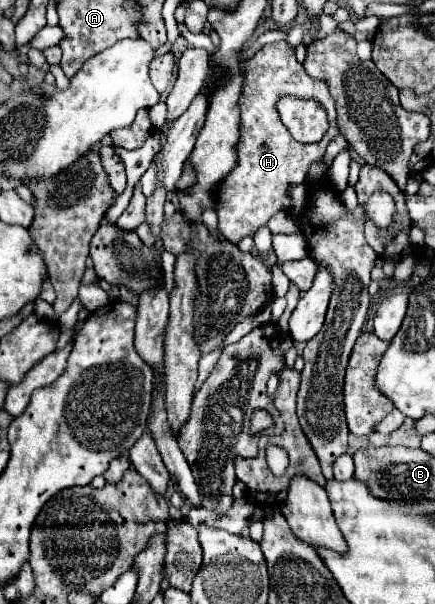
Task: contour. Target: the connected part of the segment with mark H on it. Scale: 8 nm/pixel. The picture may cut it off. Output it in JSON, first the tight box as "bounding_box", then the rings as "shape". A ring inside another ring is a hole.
{"bounding_box":[218,40,338,244],"shape":[[[284,40],[262,46],[246,62],[246,82],[240,96],[240,142],[238,142],[238,168],[230,172],[218,192],[218,226],[224,240],[238,244],[244,236],[254,236],[258,228],[268,226],[270,218],[278,212],[292,210],[292,200],[288,190],[292,186],[304,184],[310,166],[322,160],[326,146],[338,136],[336,128],[336,108],[328,94],[328,86],[320,80],[312,80],[300,62],[296,62],[294,52]],[[294,96],[302,100],[316,100],[324,104],[328,114],[328,132],[320,142],[302,144],[292,138],[288,128],[282,124],[280,114],[274,104],[280,98]]]}

